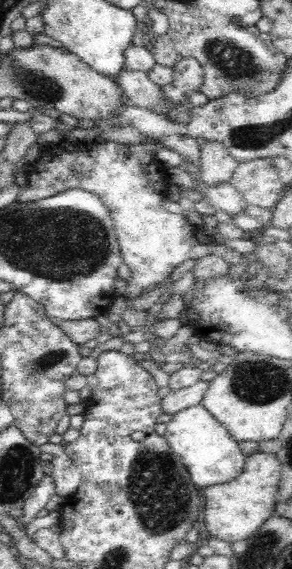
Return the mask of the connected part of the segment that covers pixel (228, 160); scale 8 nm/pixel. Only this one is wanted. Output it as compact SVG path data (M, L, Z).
M206 141L200 148L201 167L198 170L198 179L203 185L216 186L229 182L238 168L238 161L230 156L226 146L216 141Z

